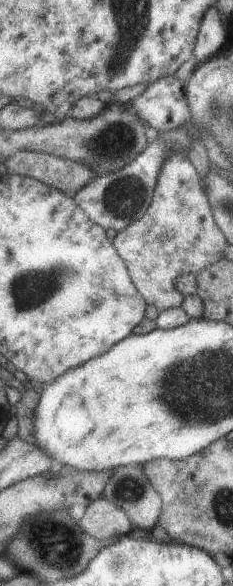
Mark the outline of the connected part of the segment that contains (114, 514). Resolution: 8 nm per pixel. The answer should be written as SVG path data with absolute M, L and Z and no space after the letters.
M105 497L95 500L79 522L85 533L98 540L118 539L135 527L130 515Z

